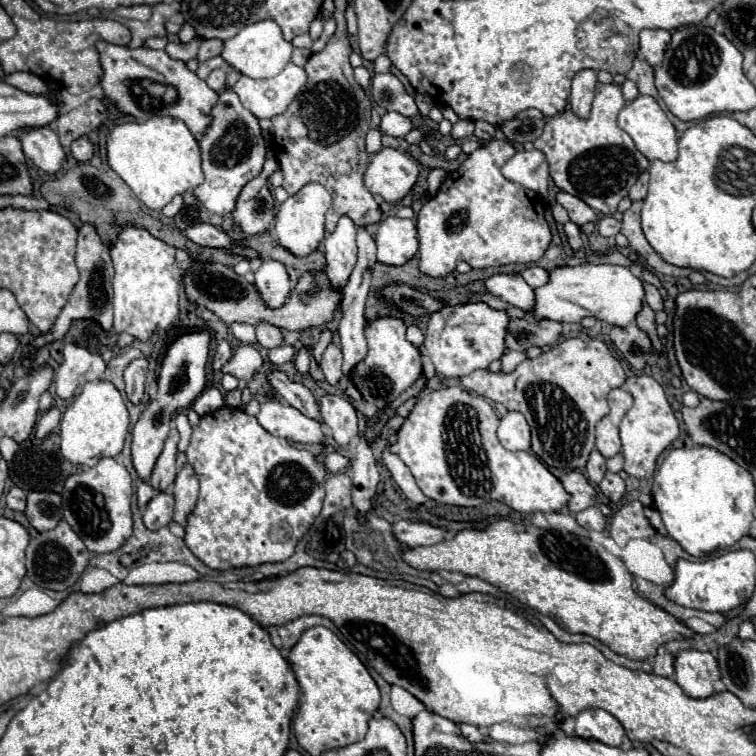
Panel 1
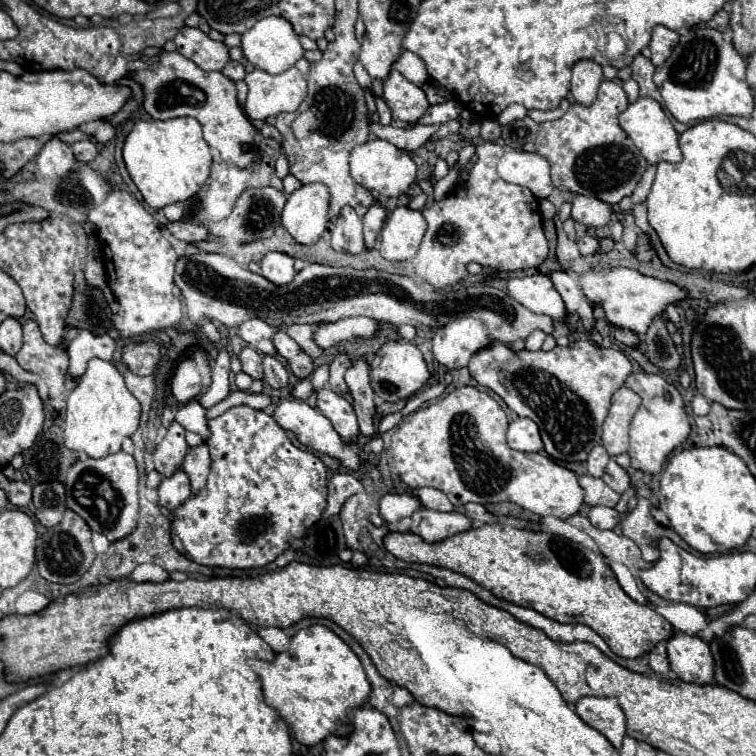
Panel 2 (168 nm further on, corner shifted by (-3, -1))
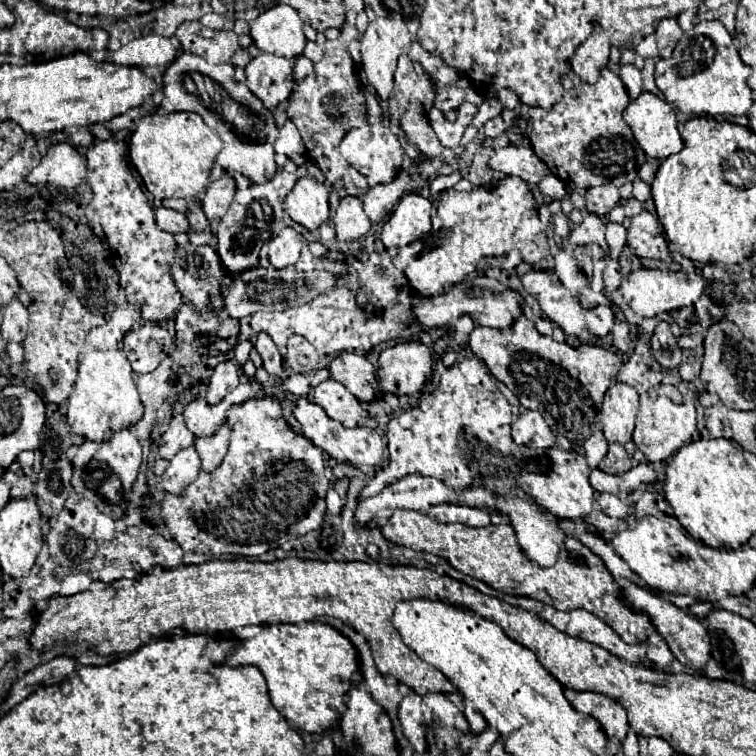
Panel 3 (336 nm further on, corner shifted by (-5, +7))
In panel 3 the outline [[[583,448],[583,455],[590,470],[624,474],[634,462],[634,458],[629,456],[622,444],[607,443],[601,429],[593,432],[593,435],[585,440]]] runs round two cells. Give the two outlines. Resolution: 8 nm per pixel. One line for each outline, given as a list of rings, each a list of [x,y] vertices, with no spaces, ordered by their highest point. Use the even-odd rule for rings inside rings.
[[[601,429],[593,432],[593,435],[585,440],[583,448],[583,455],[590,470],[598,469],[599,462],[608,452],[608,443]]]
[[[611,442],[608,443],[608,452],[599,462],[598,469],[608,474],[624,474],[629,471],[633,462],[634,458],[623,449],[622,444]]]

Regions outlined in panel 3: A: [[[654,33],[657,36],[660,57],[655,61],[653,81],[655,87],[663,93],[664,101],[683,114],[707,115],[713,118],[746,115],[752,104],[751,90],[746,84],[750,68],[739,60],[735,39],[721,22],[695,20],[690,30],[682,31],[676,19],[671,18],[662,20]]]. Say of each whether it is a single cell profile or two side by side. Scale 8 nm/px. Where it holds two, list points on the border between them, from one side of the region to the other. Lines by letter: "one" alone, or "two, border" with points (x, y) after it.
A: two, border (683, 31), (674, 45), (671, 55), (668, 58), (659, 57)

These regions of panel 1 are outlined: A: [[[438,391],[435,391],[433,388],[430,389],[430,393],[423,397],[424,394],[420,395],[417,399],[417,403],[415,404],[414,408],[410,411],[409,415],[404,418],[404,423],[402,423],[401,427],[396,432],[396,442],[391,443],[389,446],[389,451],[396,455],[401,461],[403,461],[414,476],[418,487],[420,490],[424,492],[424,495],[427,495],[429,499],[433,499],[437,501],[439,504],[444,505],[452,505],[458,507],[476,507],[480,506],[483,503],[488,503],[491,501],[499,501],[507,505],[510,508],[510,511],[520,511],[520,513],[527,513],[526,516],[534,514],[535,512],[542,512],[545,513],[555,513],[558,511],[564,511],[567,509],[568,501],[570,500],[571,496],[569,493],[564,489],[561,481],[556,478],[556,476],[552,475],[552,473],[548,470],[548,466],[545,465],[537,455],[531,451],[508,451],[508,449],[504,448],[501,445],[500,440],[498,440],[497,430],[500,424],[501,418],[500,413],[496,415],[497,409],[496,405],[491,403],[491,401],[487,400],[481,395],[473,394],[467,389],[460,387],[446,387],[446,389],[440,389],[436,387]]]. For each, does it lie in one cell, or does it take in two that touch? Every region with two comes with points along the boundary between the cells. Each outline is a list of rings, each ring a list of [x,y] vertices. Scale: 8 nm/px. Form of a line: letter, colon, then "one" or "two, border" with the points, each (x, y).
A: one

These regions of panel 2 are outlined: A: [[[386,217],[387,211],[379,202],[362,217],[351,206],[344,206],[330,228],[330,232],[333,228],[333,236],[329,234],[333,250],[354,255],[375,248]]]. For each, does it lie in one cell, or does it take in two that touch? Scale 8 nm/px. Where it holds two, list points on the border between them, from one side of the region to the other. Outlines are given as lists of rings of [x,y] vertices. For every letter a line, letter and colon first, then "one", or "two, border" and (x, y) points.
A: two, border (362, 217), (361, 230), (365, 248)

